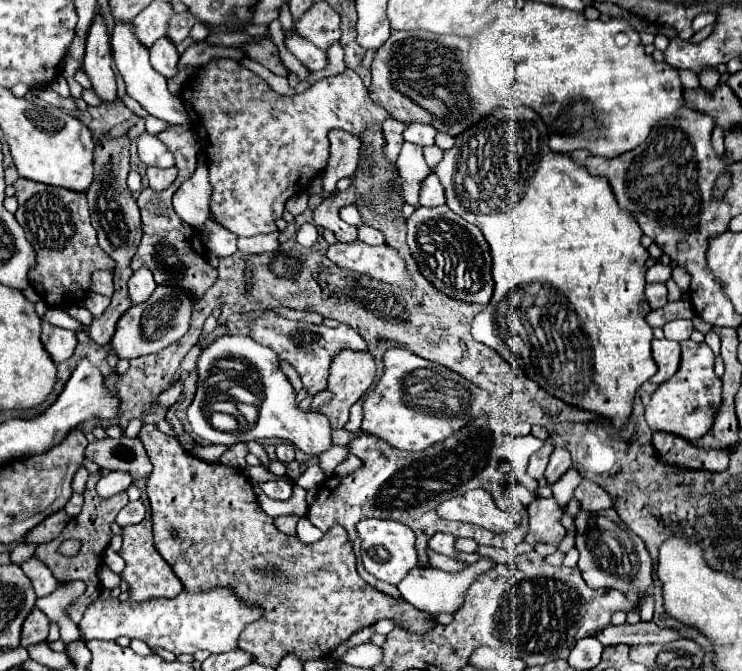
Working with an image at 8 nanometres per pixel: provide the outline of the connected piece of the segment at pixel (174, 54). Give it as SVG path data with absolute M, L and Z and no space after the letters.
M162 36L160 40L156 40L156 44L150 48L150 62L152 62L152 66L160 74L164 74L166 78L176 74L178 58L180 58L180 54L178 54L176 46L172 44L172 40L168 40L168 36Z

